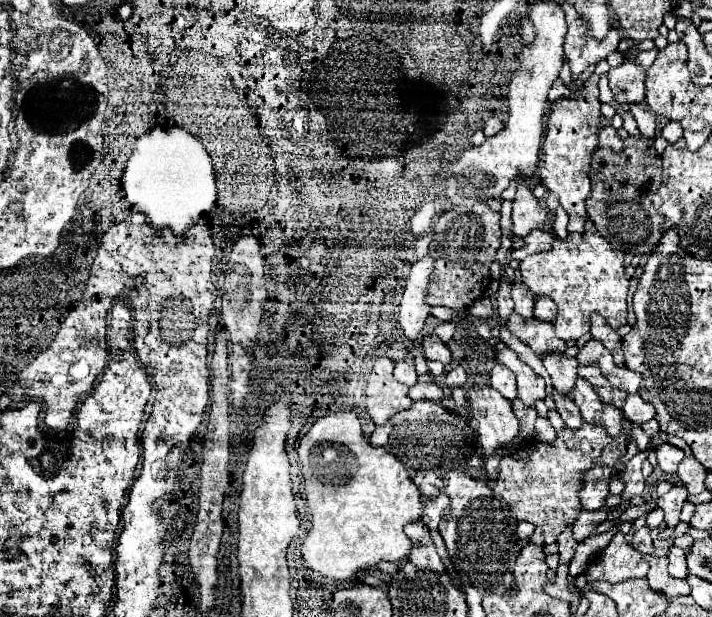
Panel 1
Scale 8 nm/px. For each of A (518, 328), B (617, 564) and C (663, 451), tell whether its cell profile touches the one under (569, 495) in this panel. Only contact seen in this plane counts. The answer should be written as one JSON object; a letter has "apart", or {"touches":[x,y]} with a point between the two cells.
{"A":"apart","B":"apart","C":"apart"}

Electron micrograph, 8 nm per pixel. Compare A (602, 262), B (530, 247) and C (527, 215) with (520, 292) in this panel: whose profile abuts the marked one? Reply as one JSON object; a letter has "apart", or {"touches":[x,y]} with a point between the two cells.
{"A":{"touches":[529,288]},"B":"apart","C":"apart"}

